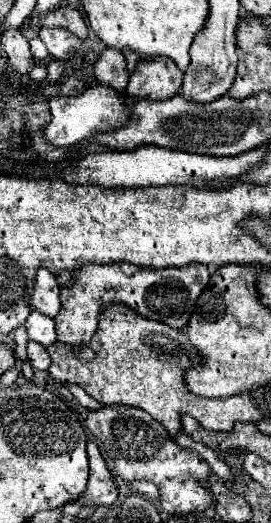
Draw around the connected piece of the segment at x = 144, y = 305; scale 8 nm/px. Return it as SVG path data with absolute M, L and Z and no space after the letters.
M130 263L114 265L86 265L78 273L72 273L70 285L62 287L62 309L54 317L58 339L72 345L86 345L96 331L98 313L108 303L126 303L134 311L154 321L162 321L172 329L186 329L190 315L194 313L196 299L210 281L210 273L202 263L190 263L184 267L144 269Z

